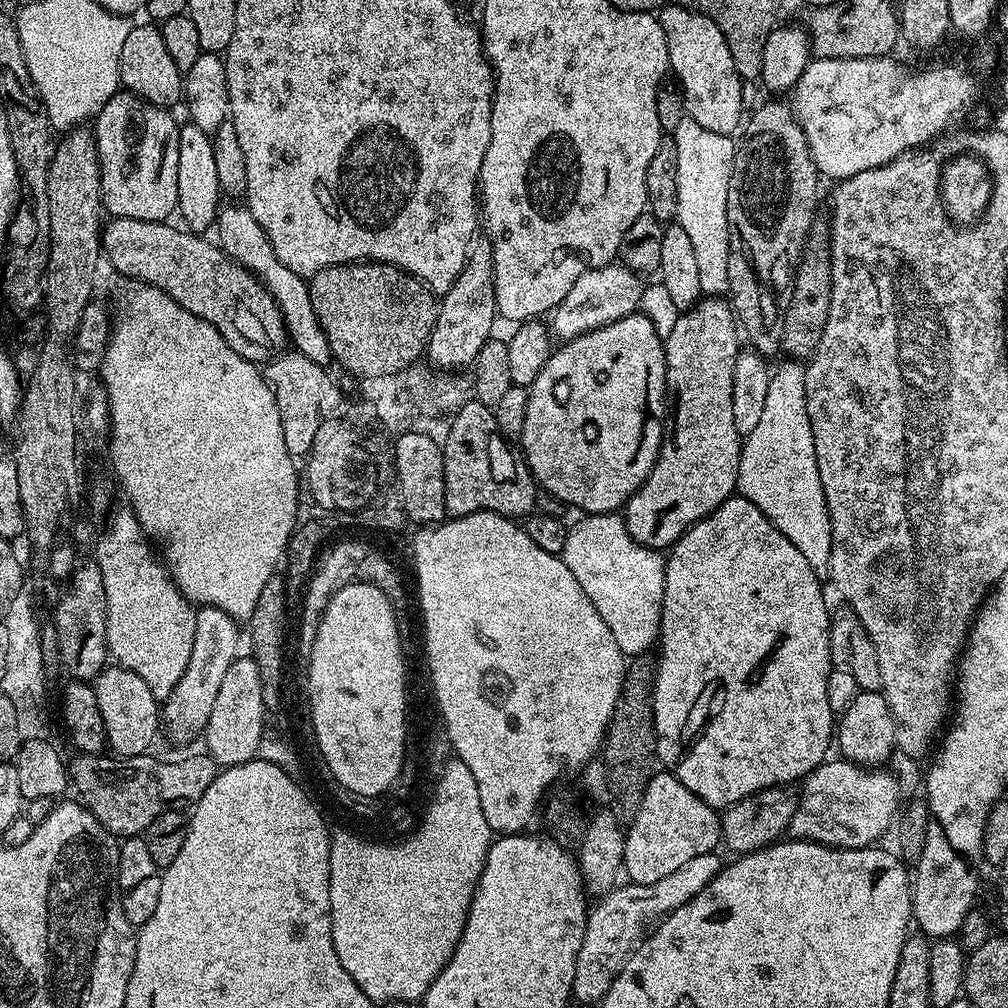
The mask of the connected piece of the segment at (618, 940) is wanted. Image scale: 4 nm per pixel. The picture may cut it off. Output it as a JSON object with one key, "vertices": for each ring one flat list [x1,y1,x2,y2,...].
{"vertices":[[716,852,698,854,698,858,690,858,690,862,685,862,679,870,673,870,670,874,666,874,666,878,658,878,658,882,653,884,624,882,624,885,621,883,619,886,613,887,612,891,599,897,595,901,594,907,589,911,588,920,584,924,584,937,582,938,582,946,578,950,578,962,572,983,573,997,577,1001,580,999,584,1004,595,1005,600,1001,606,994,606,990,610,990,612,980,616,977,616,973,623,968,624,961,632,955,638,943,637,937,641,935,639,932,648,923,651,925,653,922,659,921,665,914,673,912,674,909,686,902,690,902,701,890,710,886,710,882,720,874,722,867,722,861,718,857,719,855]]}

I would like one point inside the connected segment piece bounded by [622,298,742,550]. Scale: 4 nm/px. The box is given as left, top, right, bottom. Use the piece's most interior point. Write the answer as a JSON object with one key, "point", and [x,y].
{"point":[697,468]}

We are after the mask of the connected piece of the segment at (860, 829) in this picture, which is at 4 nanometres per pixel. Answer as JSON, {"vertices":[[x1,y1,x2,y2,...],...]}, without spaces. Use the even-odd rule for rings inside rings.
{"vertices":[[843,758,832,759,821,762,803,781,804,793,796,800,787,835,825,844,827,848,871,848,897,819,898,800,902,798,899,782,891,771,853,764]]}

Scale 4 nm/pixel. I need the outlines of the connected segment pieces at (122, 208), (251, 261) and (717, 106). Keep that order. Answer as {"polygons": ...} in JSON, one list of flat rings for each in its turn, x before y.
{"polygons":[[[120,90,106,102,99,113,94,117,94,135,96,138,96,149,100,155,100,198,102,208,109,217,115,218,134,218,135,220,159,220,161,222,169,219,168,215,177,211,178,202,178,142,180,141,180,124,178,120,172,117,173,113,167,108,160,108,156,104,151,104,142,99,141,96,135,96,133,92]],[[225,205,217,213,216,231,218,230,219,245,232,260,238,261,249,269,267,286,267,290,276,300,283,315,284,326,288,332,291,347,318,365,327,367,332,360,332,351,325,332,320,328,317,315,314,314,313,303,310,302,309,290,305,277,294,274,289,267,282,265,270,246,260,223,250,214,245,205]],[[674,2,665,3,659,9,658,19,666,34,668,67,684,91,682,107,686,116,707,130,731,137,744,112,745,85,736,69,730,46,726,46,722,30,718,30,714,21,700,12,692,12]]]}

